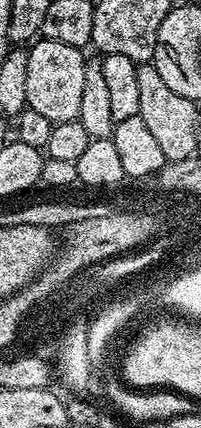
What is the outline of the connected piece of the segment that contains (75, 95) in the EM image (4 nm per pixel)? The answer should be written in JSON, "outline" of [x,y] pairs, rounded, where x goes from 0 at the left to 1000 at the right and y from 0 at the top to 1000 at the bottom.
{"outline":[[[214,89],[184,91],[139,112],[139,143],[129,145],[129,238],[139,250],[189,257],[189,266],[214,266],[249,276],[264,290],[348,285],[398,278],[408,257],[408,192],[428,192],[423,124],[368,107],[328,107],[328,98],[269,98]]]}

